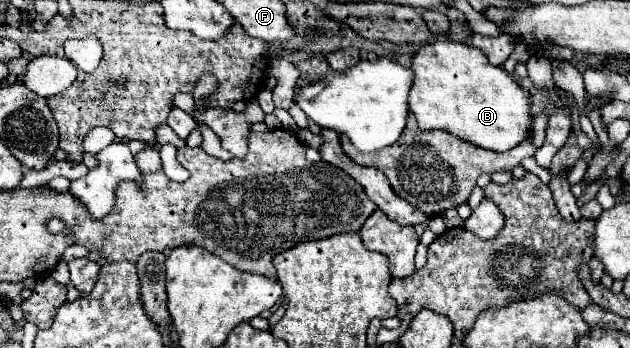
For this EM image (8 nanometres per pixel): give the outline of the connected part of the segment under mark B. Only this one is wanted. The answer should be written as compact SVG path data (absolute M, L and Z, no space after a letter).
M441 39L433 45L423 45L413 57L411 69L415 73L415 83L409 93L409 109L417 117L421 129L443 129L463 141L489 151L509 151L531 137L531 99L523 93L513 75L509 75L503 67L489 65L481 49L467 47L451 39Z

